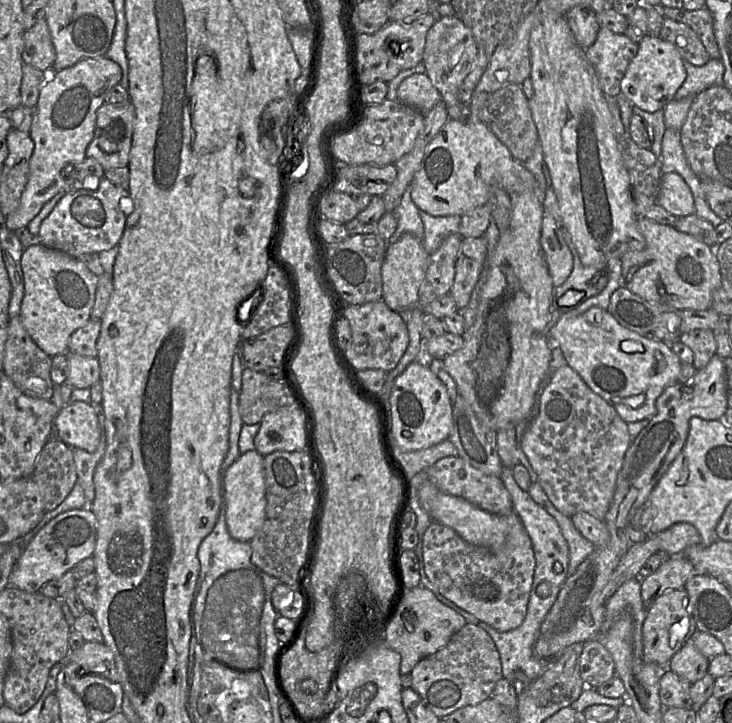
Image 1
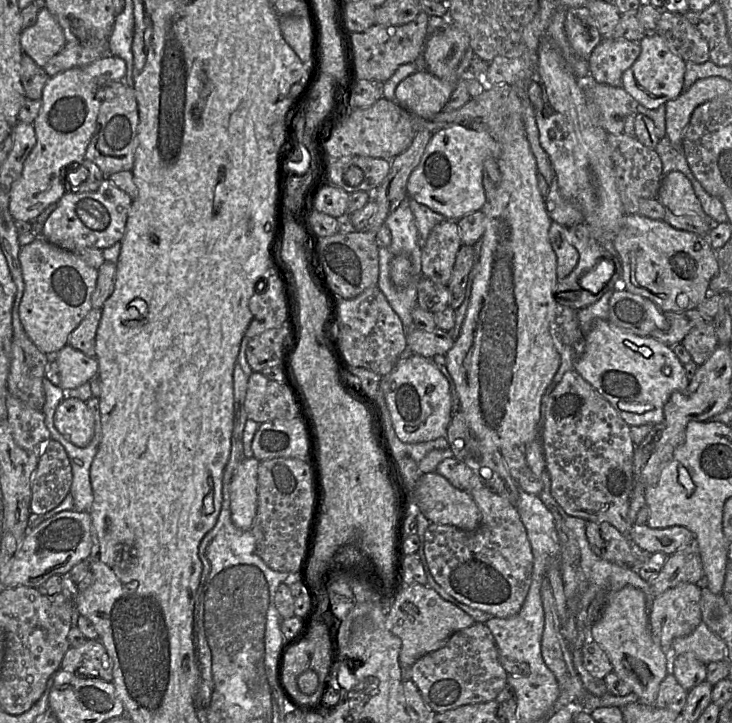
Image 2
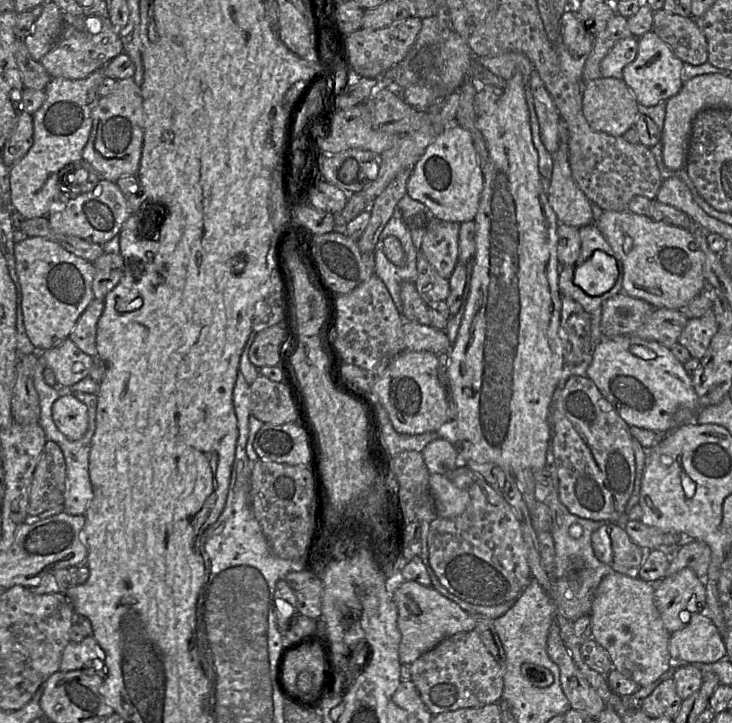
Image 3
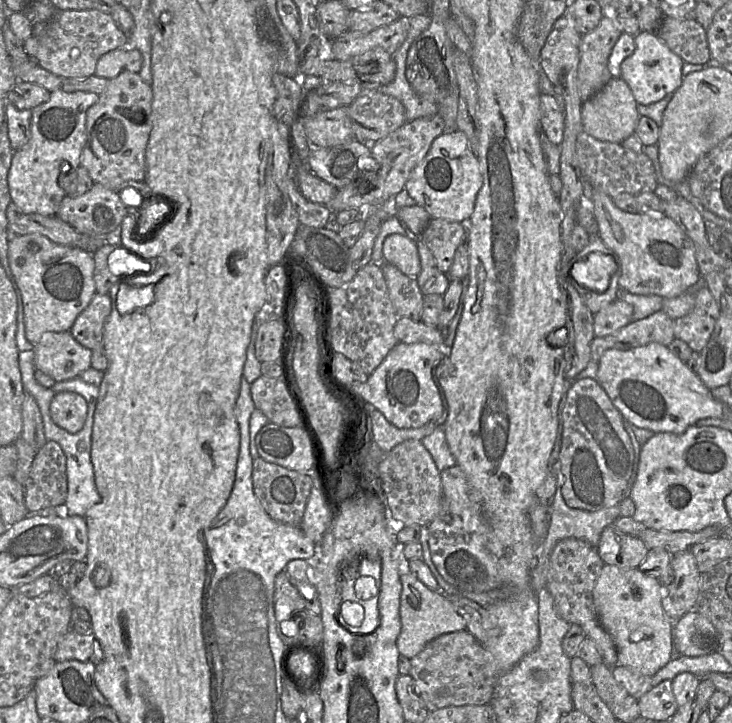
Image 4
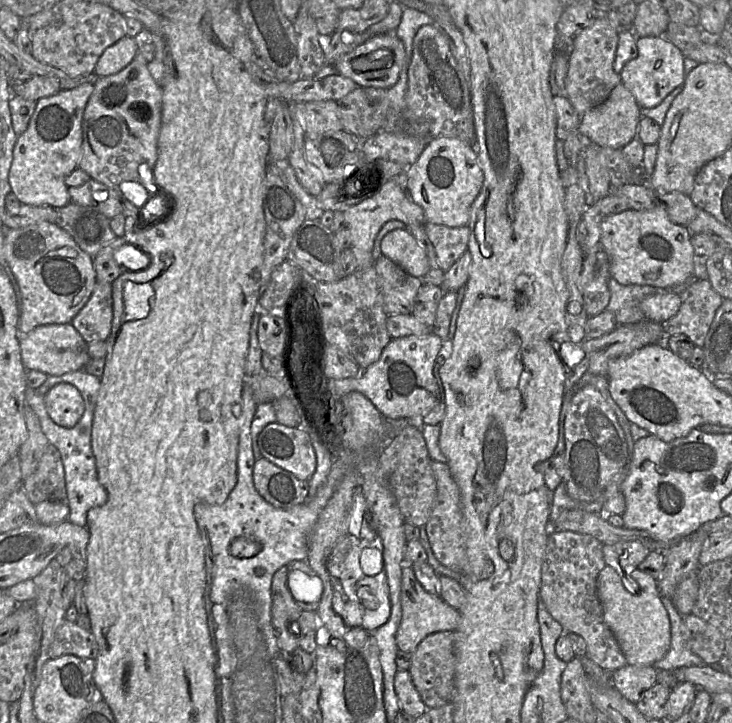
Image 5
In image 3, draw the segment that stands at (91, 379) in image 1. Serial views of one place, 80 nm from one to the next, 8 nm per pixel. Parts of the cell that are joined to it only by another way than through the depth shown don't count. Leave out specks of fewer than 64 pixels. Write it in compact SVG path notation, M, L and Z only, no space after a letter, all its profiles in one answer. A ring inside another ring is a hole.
M68 337L57 346L39 352L40 358L55 375L59 388L70 388L90 375L95 358L81 351Z

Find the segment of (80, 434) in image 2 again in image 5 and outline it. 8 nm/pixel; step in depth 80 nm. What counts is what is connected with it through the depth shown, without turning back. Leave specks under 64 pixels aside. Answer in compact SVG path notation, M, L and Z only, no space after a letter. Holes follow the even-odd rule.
M60 383L44 395L46 411L51 420L64 428L73 428L81 419L84 400L76 387Z

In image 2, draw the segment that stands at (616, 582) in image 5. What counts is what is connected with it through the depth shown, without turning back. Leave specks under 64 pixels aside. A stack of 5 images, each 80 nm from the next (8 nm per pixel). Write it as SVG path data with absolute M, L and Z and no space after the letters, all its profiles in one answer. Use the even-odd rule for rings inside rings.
M631 585L609 592L599 618L589 629L589 639L595 641L606 652L613 666L613 671L631 687L638 696L638 701L645 705L653 705L661 681L667 676L666 652L654 641L649 624L649 612L644 592Z

